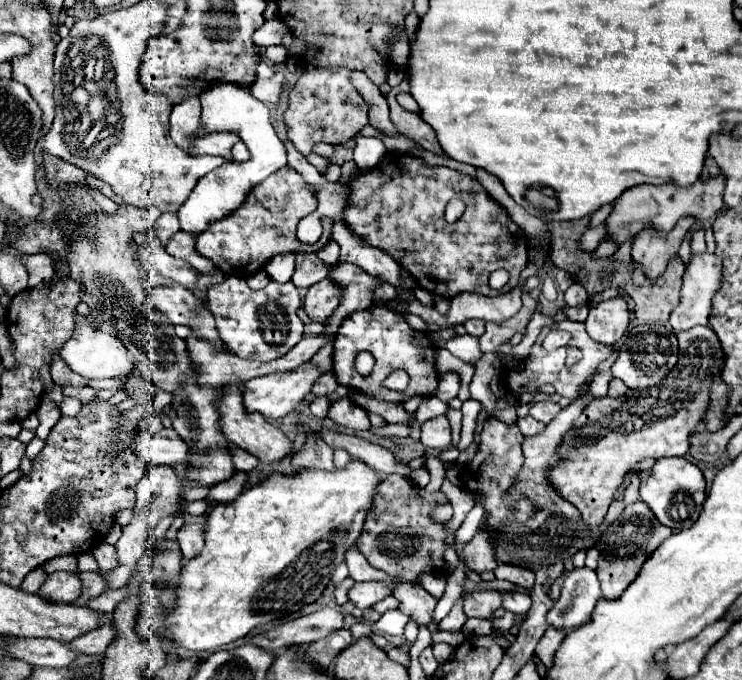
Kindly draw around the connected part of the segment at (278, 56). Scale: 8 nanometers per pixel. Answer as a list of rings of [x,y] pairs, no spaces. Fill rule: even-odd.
[[[283,45],[266,48],[264,55],[272,63],[285,62],[289,58],[288,50]]]

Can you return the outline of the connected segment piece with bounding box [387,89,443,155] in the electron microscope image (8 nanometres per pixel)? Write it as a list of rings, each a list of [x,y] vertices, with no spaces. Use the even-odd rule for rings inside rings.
[[[391,89],[391,91],[387,93],[387,103],[389,103],[391,121],[393,121],[395,129],[397,129],[401,135],[405,135],[407,139],[415,141],[419,147],[423,147],[423,149],[427,149],[427,151],[433,151],[433,153],[437,153],[437,155],[443,155],[443,151],[441,151],[441,147],[439,147],[439,143],[437,143],[437,139],[435,139],[435,131],[433,131],[427,123],[423,123],[423,119],[421,119],[417,113],[405,111],[405,109],[397,103],[395,95],[397,95],[395,89]]]

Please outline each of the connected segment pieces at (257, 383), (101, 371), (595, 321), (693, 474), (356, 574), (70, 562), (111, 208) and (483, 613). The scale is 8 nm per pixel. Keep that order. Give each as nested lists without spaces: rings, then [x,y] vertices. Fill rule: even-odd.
[[[303,363],[301,367],[297,367],[293,371],[255,377],[255,379],[243,383],[243,405],[245,405],[245,411],[261,413],[265,419],[283,419],[285,415],[295,411],[299,407],[299,403],[311,393],[311,387],[313,387],[313,383],[317,381],[319,375],[321,373],[311,363]]]
[[[75,315],[75,331],[71,339],[61,347],[61,359],[69,365],[71,371],[85,379],[109,379],[109,377],[125,377],[131,373],[135,363],[131,361],[131,353],[121,345],[121,341],[113,335],[107,335],[99,329],[93,329],[91,323],[83,315]]]
[[[621,297],[597,303],[589,311],[585,327],[591,339],[603,345],[615,345],[627,333],[629,327],[627,303]]]
[[[663,457],[655,461],[651,471],[639,473],[639,497],[647,507],[651,507],[659,523],[677,531],[687,529],[701,513],[701,505],[705,501],[705,479],[701,469],[685,457]]]
[[[355,545],[347,549],[345,563],[349,567],[349,577],[353,581],[387,581],[387,583],[391,583],[391,577],[387,573],[383,573],[383,571],[373,569],[367,563],[367,559],[359,553],[359,549]]]
[[[63,555],[63,557],[55,557],[51,561],[47,561],[43,565],[45,571],[55,573],[55,571],[67,571],[67,573],[75,573],[77,571],[77,561],[75,555]]]
[[[90,187],[89,188],[89,192],[92,195],[92,197],[94,198],[95,202],[108,214],[113,215],[117,212],[118,209],[118,205],[113,202],[111,199],[109,199],[108,197],[106,197],[105,195],[103,195],[100,191],[98,191],[97,189],[92,189]]]
[[[473,591],[465,597],[463,611],[467,617],[483,617],[489,619],[493,611],[501,605],[501,595],[497,591]]]

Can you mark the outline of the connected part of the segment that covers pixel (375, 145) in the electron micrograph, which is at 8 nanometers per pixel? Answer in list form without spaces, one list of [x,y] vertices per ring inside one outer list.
[[[355,137],[353,161],[359,169],[373,169],[383,159],[383,145],[377,137]]]

